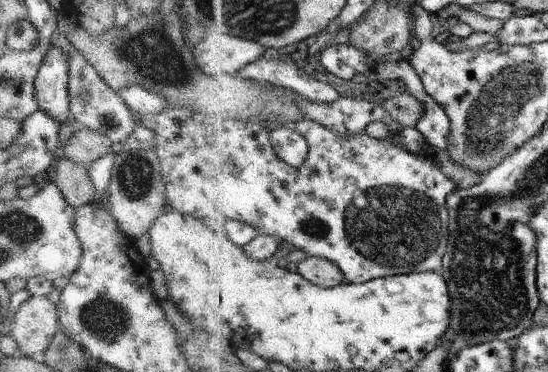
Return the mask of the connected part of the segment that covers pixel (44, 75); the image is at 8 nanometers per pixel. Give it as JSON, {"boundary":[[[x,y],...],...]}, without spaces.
{"boundary":[[[50,43],[35,78],[38,108],[61,124],[72,115],[67,89],[69,59],[60,47]]]}

